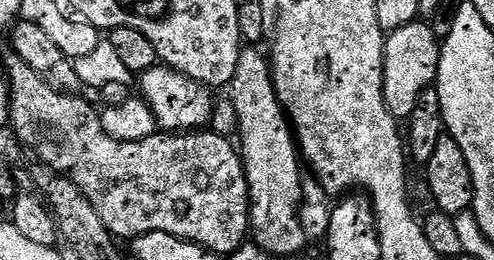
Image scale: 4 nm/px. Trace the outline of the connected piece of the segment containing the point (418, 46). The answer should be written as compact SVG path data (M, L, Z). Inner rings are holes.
M417 22L402 26L398 30L387 33L384 42L384 97L386 98L386 110L390 110L390 114L397 122L407 121L408 116L414 114L414 105L418 103L418 98L422 98L424 91L433 87L436 83L442 40L439 35L436 37L435 30L428 24L431 23Z

